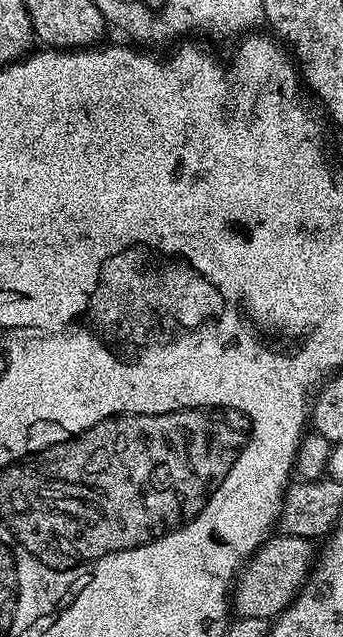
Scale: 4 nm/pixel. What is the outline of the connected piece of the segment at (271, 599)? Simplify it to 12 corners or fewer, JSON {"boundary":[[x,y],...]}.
{"boundary":[[273,535],[236,574],[237,617],[276,619],[315,565],[308,537]]}

